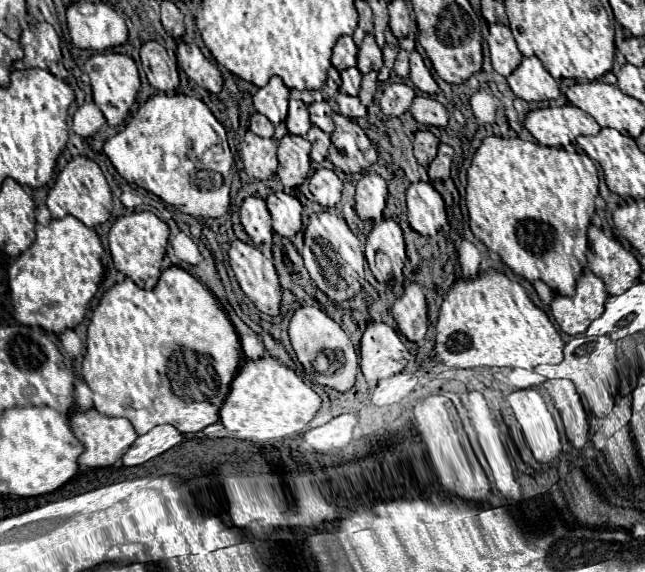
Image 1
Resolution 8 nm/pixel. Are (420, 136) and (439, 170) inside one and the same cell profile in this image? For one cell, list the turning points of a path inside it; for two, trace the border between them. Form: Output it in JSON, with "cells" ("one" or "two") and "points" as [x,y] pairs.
{"cells":"two","points":[[429,165],[429,163],[431,163],[431,161],[433,161],[433,159],[435,159],[435,157],[437,156],[440,144]]}

